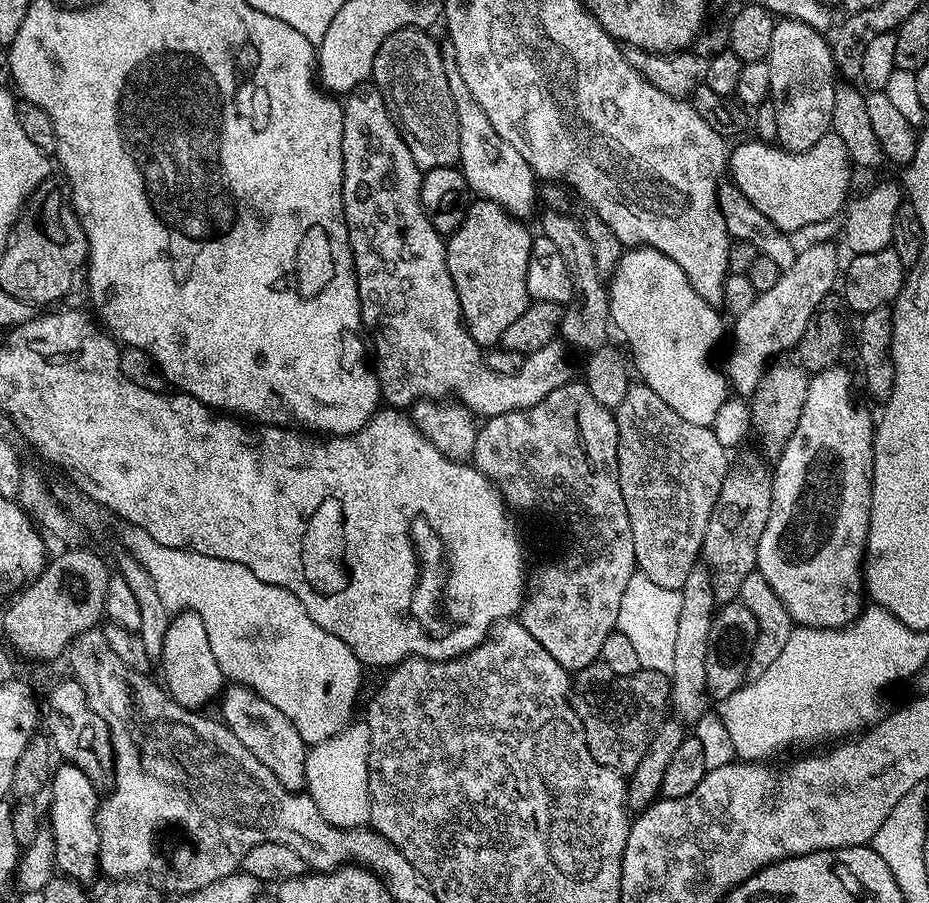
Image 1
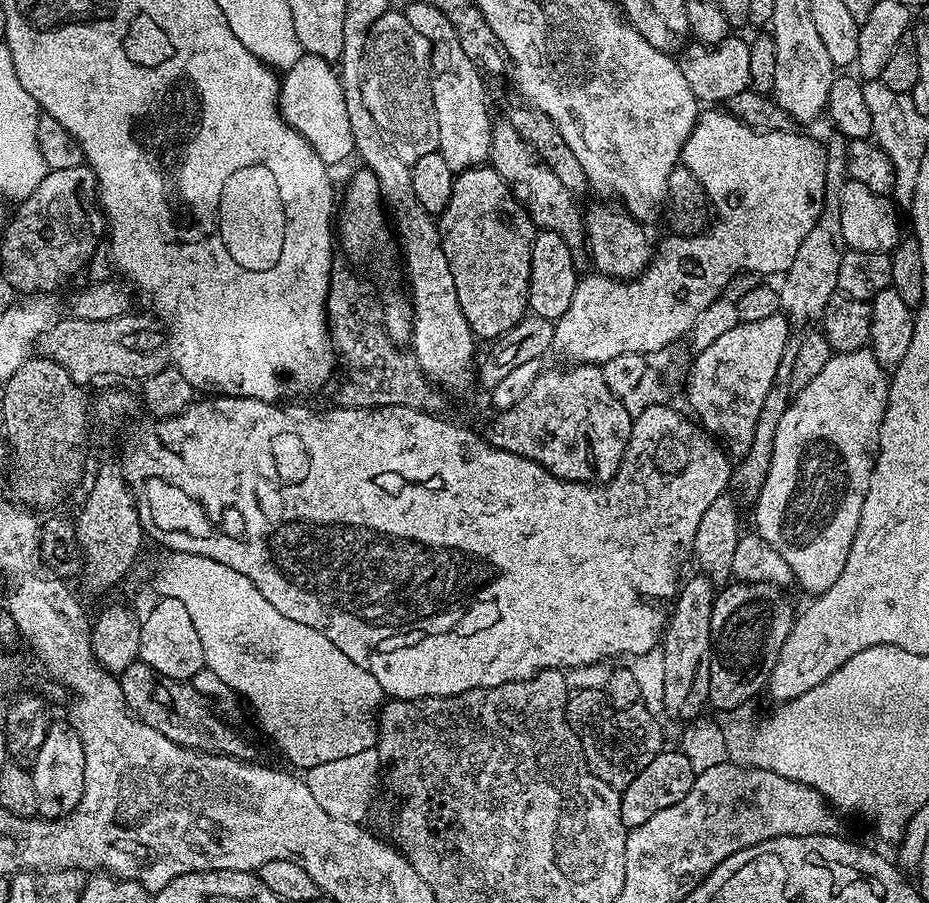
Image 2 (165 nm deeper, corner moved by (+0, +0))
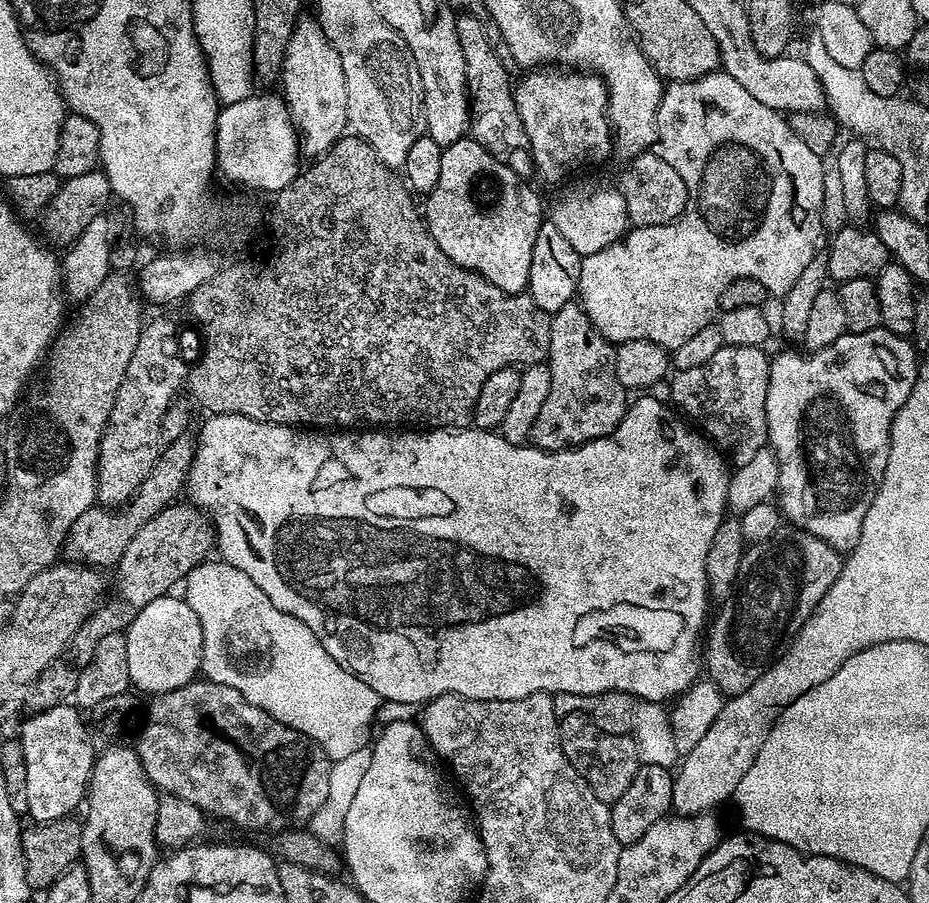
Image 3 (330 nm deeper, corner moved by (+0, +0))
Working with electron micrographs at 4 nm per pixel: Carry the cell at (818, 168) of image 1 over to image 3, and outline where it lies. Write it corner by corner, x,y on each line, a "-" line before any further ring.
723,70
711,72
697,80
677,80
665,87
658,106
654,148
663,160
670,162
670,166
678,170
679,177
686,184
688,201
684,213
674,222
662,226
633,227
621,243
611,244
598,250
598,254
583,257
580,262
578,302
584,307
584,313
590,318
590,322
613,346
631,340
649,340
671,350
682,346
682,342
687,342
693,334
698,334
698,330
709,327
717,319
722,290
726,290
730,282
738,278
754,278
762,282
772,298
782,298
794,286
794,282
801,277
802,270
818,254
819,248
816,247
822,238
822,162
821,156
808,149
806,142
802,142
802,138
798,138
798,134
790,130
785,113
775,112
770,106
758,102
758,98
742,90
741,84
734,82
734,78
730,78
730,74

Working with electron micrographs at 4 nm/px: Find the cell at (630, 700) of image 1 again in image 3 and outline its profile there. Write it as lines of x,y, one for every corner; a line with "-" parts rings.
587,713
561,717
560,745
567,760
591,786
598,800
609,806
626,794
626,789
633,782
637,770
642,767
635,737
606,734

